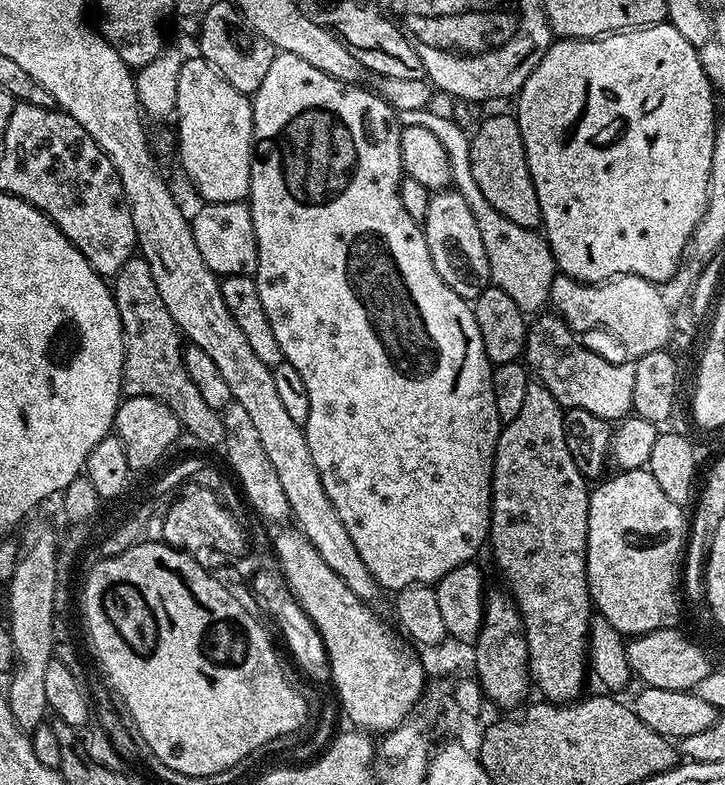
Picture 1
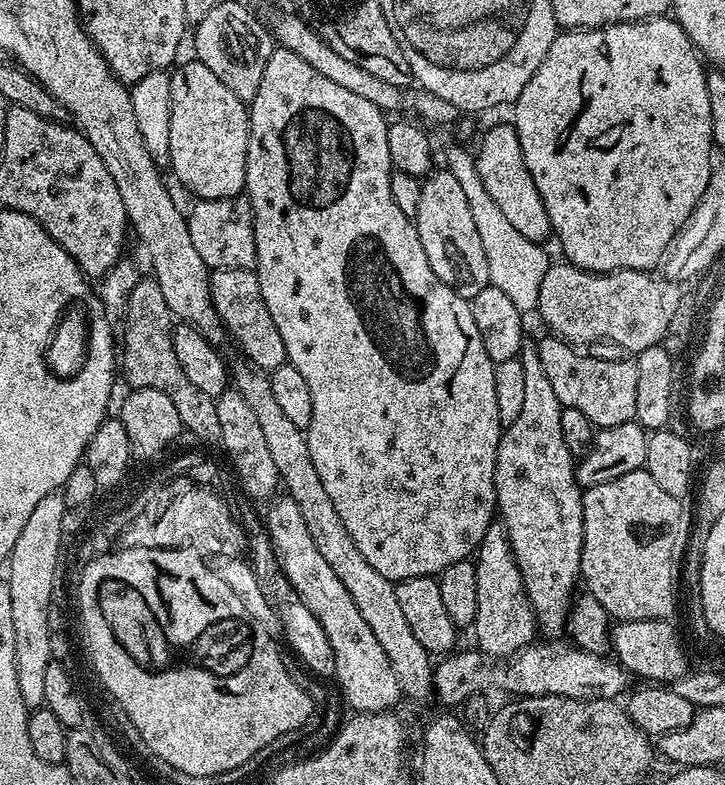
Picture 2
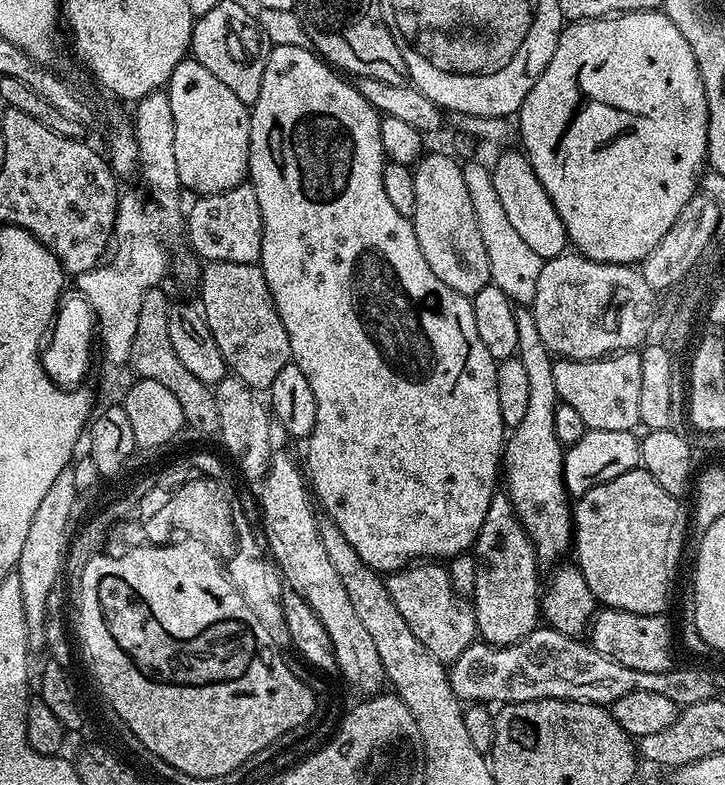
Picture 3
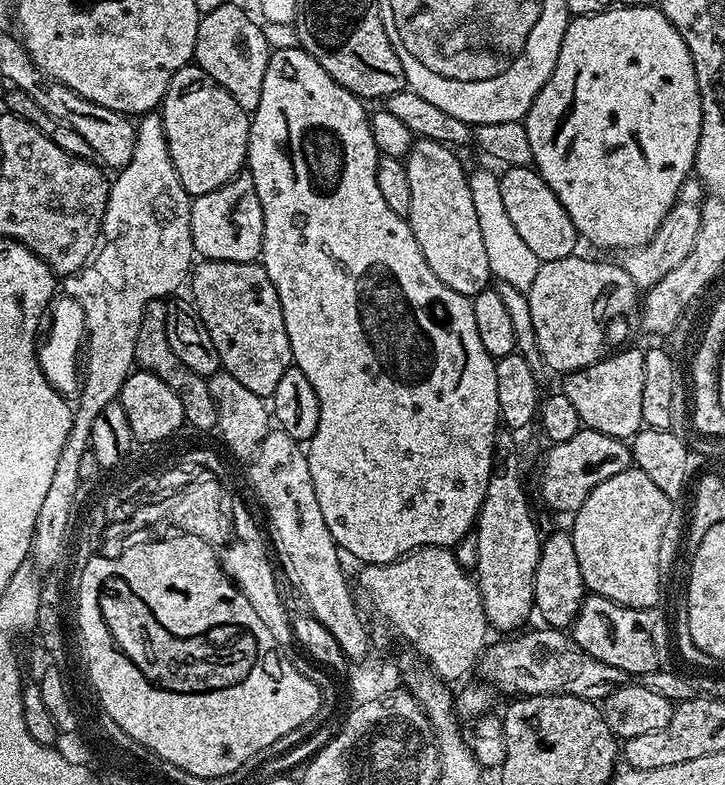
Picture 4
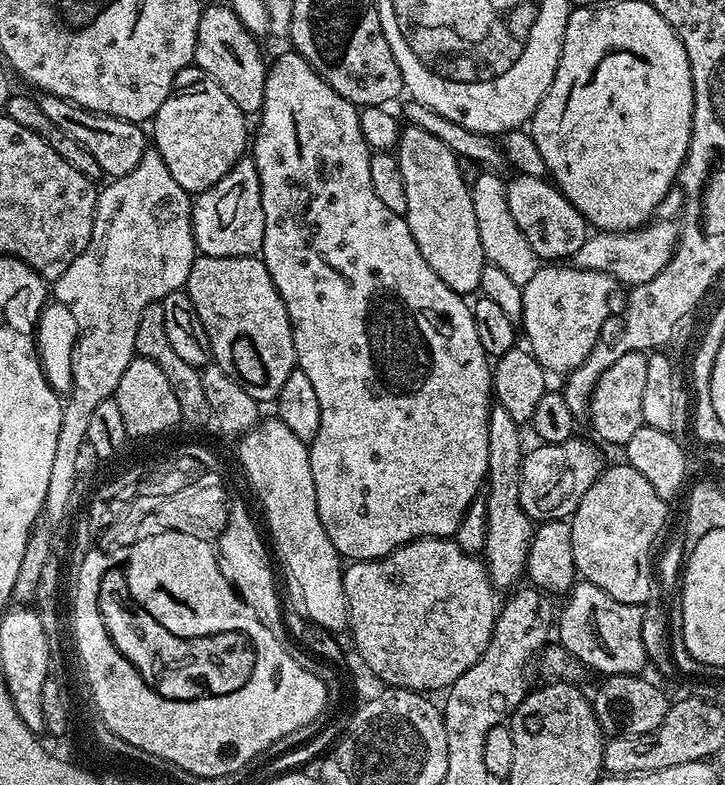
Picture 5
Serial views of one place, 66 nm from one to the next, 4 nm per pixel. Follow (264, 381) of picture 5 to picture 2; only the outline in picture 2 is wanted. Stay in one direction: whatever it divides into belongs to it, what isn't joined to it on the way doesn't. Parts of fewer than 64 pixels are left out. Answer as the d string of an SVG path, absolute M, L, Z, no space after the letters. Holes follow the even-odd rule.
M253 269L213 271L210 296L218 318L224 323L225 333L240 347L239 355L243 359L268 374L285 364L288 355L286 346L282 346L282 334L278 334L278 326L274 326L274 318L270 318L270 310L266 310L266 302L262 302L262 286L258 286Z

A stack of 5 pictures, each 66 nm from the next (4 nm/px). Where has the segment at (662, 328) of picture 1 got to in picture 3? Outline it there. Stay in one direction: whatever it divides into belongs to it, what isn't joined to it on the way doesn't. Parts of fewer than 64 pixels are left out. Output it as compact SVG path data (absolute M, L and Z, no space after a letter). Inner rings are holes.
M568 250L563 256L544 261L542 274L538 274L538 290L534 290L530 307L534 323L538 325L538 335L542 342L546 342L553 357L561 360L599 360L609 354L639 349L649 339L648 331L656 320L656 298L658 292L635 267L603 264Z

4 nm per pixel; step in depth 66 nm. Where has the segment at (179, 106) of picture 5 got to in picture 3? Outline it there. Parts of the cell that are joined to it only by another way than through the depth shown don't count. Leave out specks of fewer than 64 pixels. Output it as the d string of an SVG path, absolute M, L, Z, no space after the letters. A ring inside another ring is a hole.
M191 58L174 66L174 74L167 82L166 91L170 98L170 114L174 118L174 162L178 162L181 189L188 191L189 188L196 192L197 197L213 196L245 183L252 121L249 105L241 102L223 82L218 82L206 66Z

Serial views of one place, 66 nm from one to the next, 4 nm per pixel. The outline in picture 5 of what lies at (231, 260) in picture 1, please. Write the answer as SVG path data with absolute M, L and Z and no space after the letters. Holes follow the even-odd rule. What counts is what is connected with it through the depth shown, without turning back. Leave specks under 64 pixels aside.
M251 155L240 157L236 165L210 190L199 193L192 205L192 233L197 249L205 256L255 256L264 247L264 215L262 214L262 190L258 178L258 166Z

